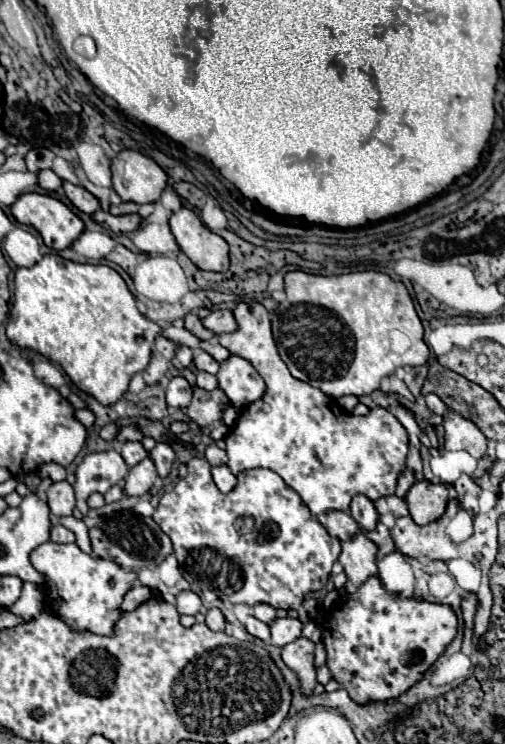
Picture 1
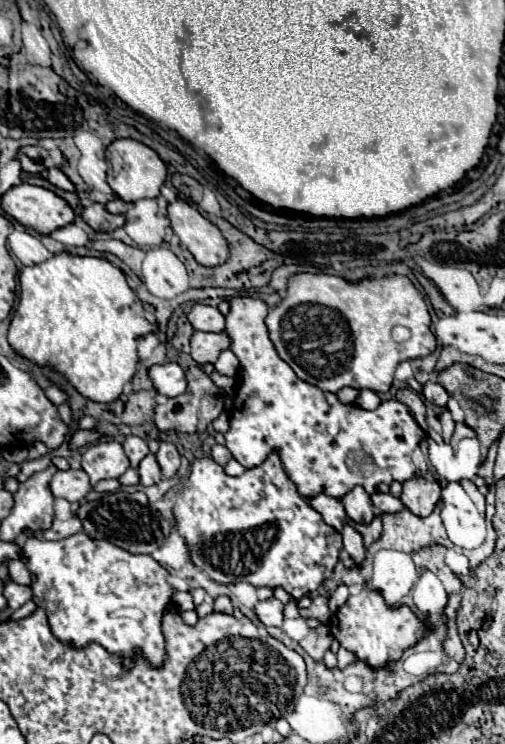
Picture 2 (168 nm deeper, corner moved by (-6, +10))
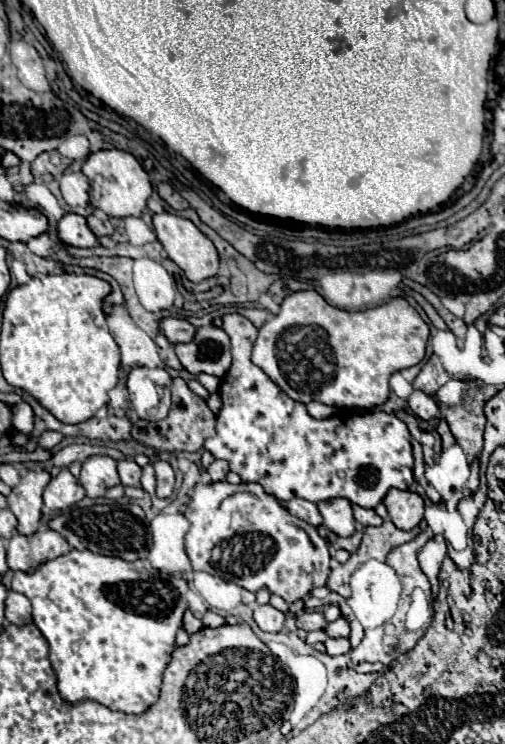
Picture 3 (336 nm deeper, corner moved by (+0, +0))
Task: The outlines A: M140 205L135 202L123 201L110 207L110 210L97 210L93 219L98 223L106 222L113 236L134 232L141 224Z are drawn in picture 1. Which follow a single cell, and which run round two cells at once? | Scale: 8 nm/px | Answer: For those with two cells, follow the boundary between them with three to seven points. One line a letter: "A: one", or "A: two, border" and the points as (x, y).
A: two, border (108, 211), (113, 214), (137, 213)

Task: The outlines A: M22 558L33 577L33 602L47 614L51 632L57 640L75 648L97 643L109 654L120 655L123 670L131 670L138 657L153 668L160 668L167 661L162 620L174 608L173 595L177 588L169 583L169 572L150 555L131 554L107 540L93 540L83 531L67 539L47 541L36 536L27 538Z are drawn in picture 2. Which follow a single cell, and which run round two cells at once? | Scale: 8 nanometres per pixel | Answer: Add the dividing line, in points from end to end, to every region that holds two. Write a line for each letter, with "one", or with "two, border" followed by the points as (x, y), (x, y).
A: one

